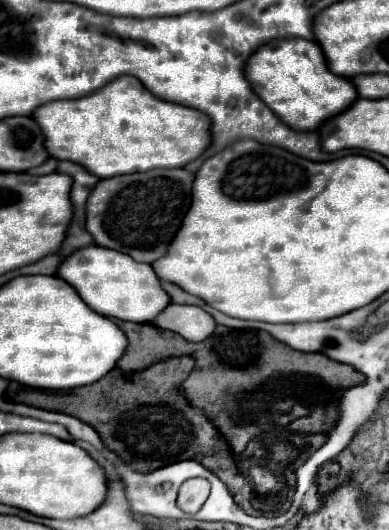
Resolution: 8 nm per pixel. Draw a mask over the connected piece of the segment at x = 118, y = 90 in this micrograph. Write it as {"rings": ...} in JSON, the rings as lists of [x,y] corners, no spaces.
{"rings":[[[119,75],[111,83],[103,85],[99,91],[93,91],[73,101],[49,101],[43,107],[37,107],[31,117],[41,127],[45,135],[45,149],[51,157],[73,161],[85,167],[89,173],[97,175],[99,179],[149,169],[185,167],[209,147],[207,115],[201,115],[201,111],[195,111],[185,105],[175,105],[157,99],[155,95],[145,91],[145,87],[133,75]]]}

